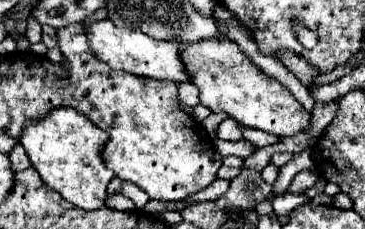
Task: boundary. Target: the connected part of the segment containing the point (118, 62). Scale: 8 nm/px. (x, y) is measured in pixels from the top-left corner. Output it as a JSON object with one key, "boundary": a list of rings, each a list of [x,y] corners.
{"boundary":[[[95,20],[85,24],[87,36],[89,36],[89,48],[93,48],[93,54],[99,60],[105,60],[115,70],[125,70],[135,76],[155,78],[155,80],[173,80],[183,82],[189,80],[187,70],[179,58],[179,46],[165,40],[153,40],[151,36],[145,36],[143,32],[129,30],[129,28],[117,28],[111,20]]]}

